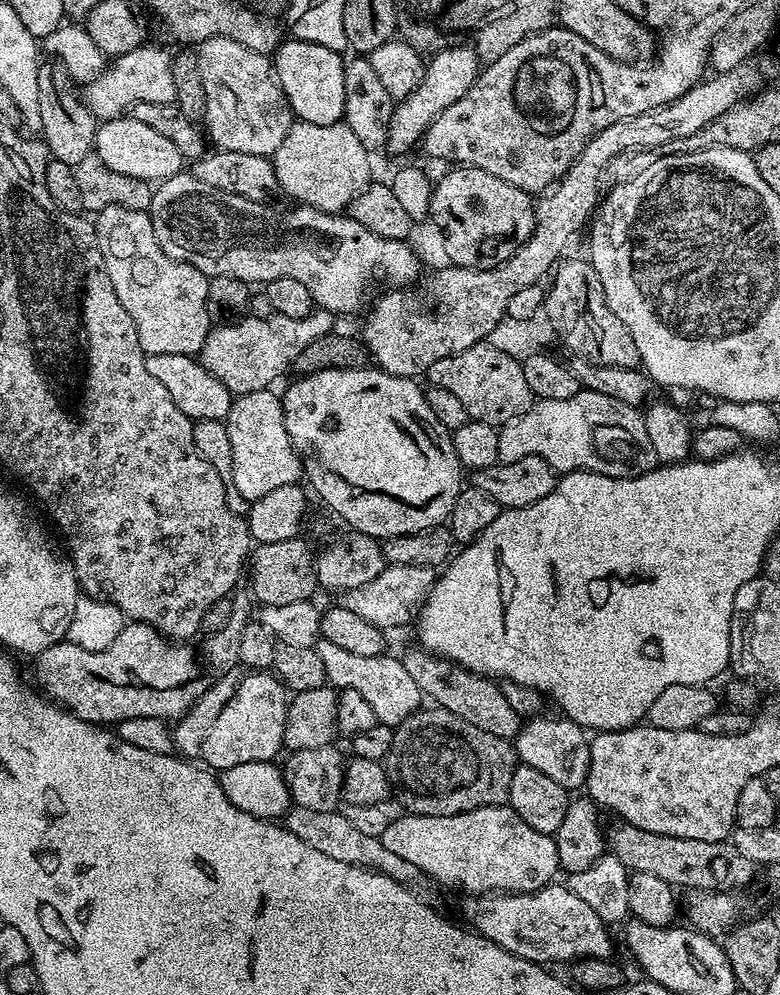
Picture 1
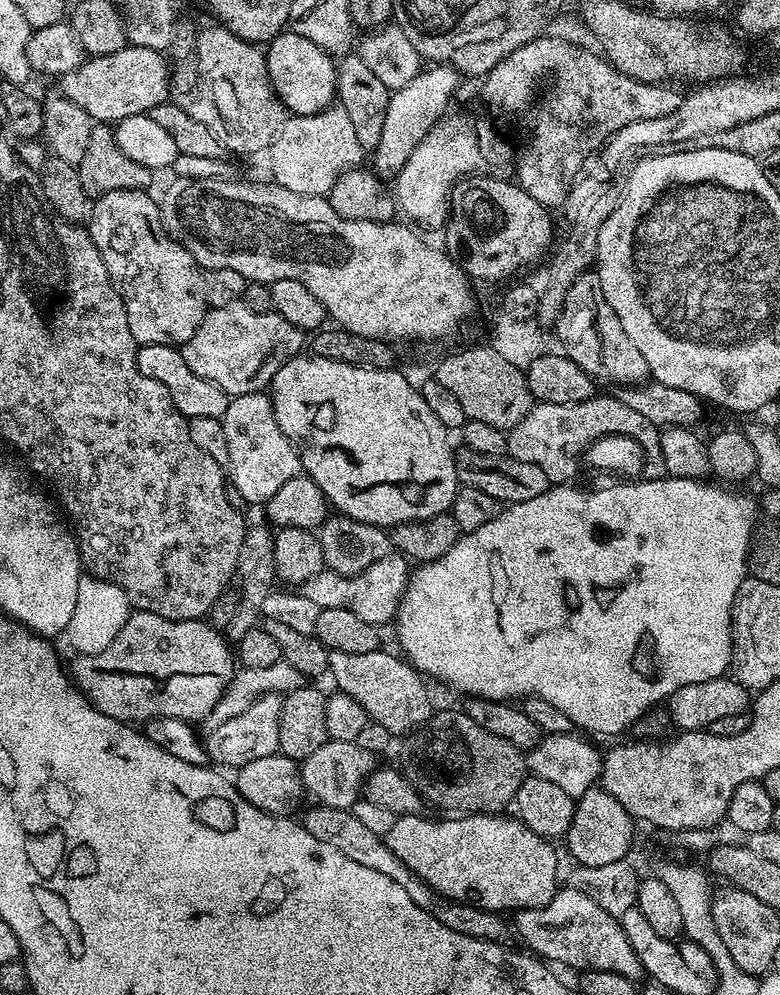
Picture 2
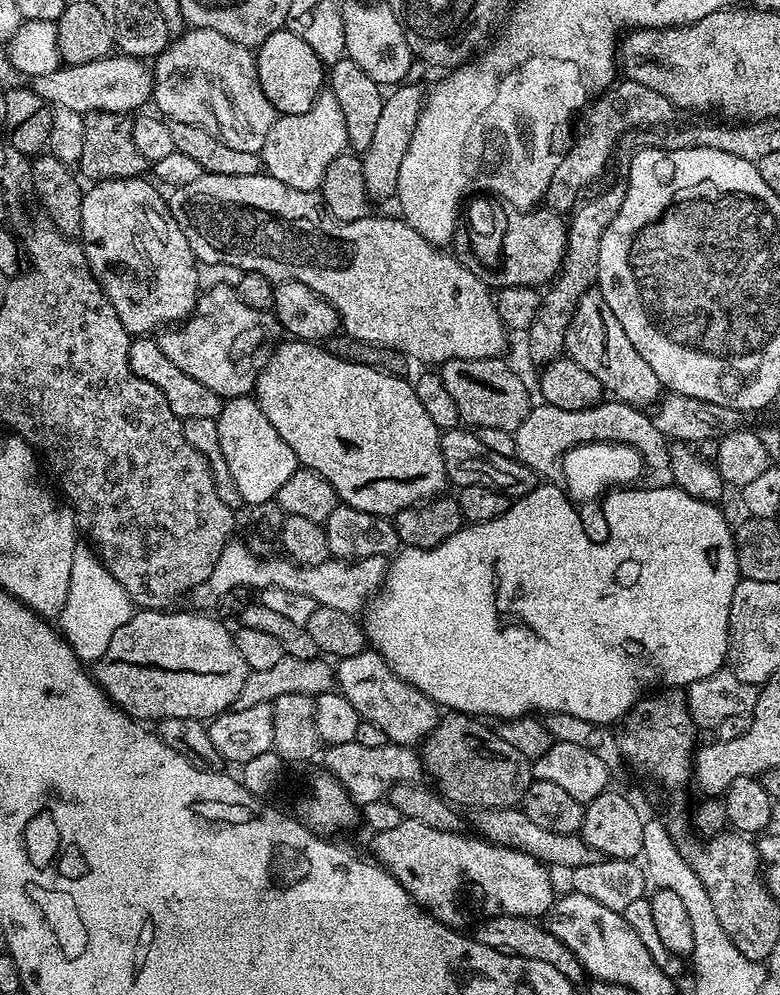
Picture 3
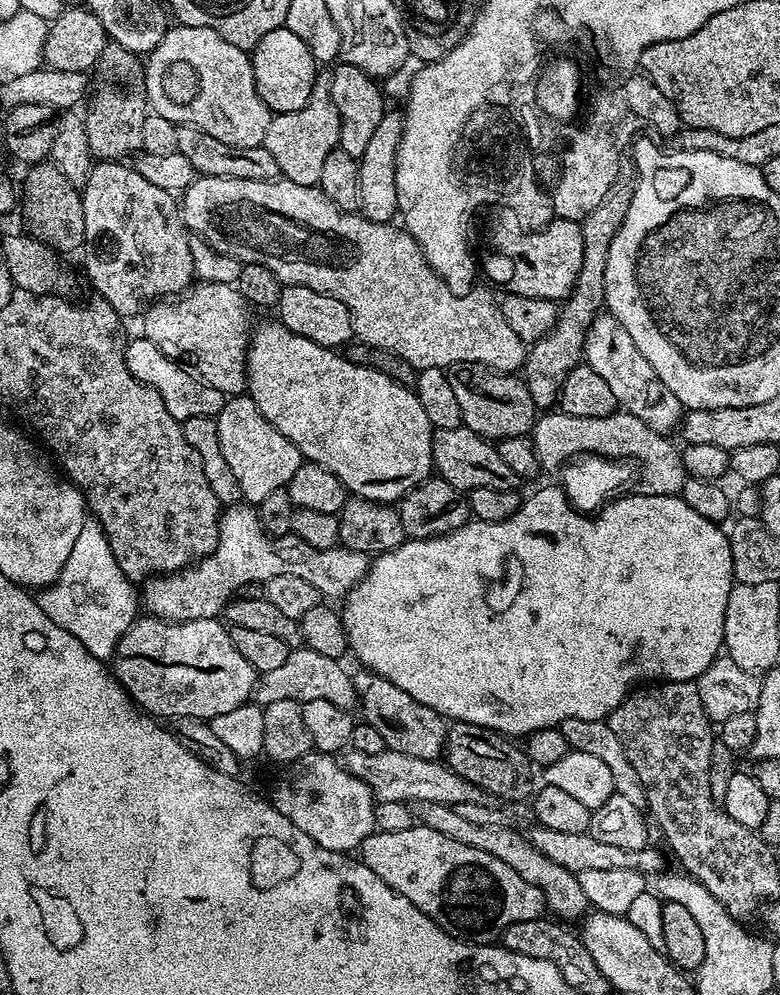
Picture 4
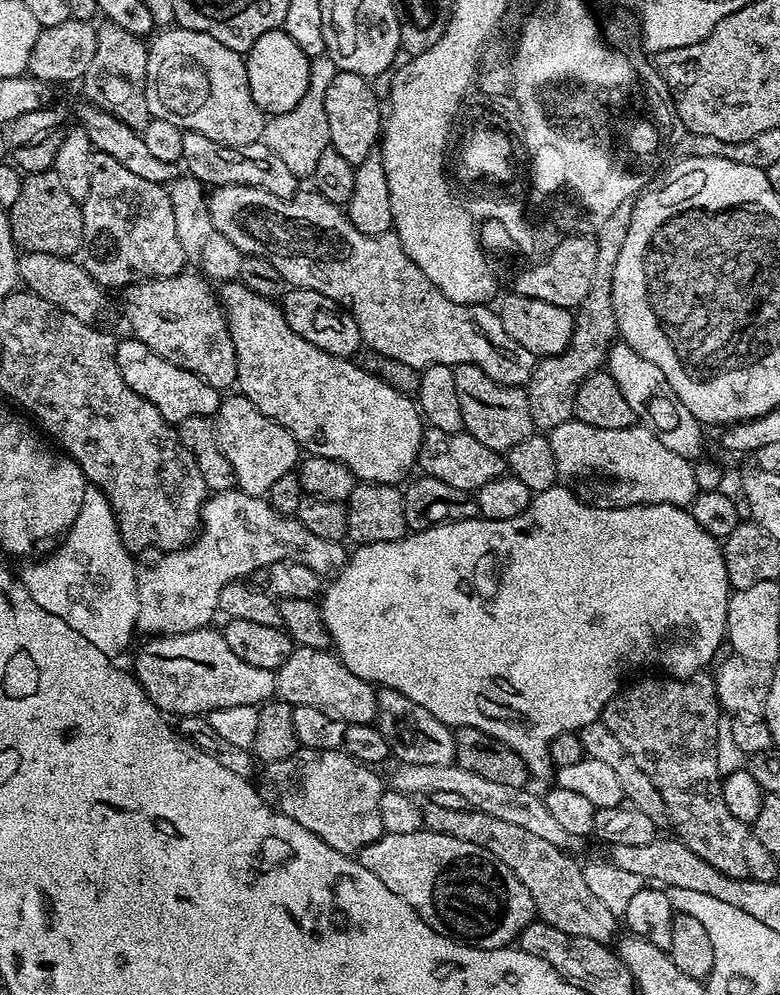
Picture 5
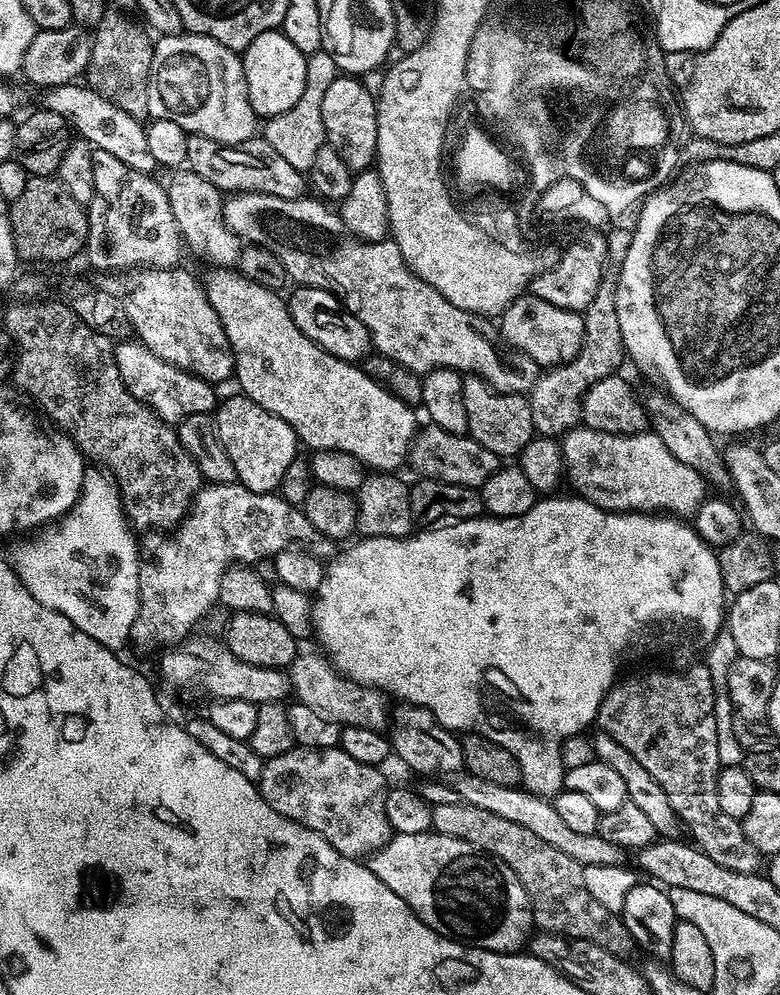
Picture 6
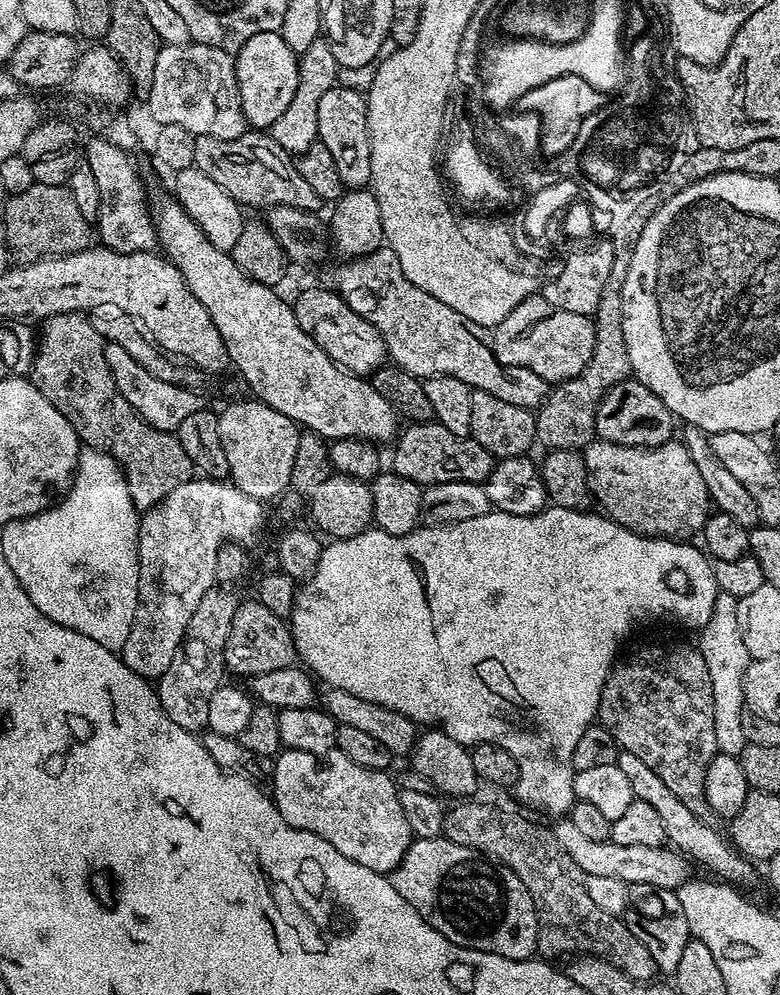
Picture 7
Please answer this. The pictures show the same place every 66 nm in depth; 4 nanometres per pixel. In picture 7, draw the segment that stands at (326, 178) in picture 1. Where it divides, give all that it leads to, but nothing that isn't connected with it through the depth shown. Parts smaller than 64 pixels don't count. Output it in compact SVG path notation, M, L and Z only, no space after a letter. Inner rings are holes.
M321 38L306 46L304 52L298 56L298 88L294 90L294 98L290 106L278 122L274 122L270 129L270 135L278 146L282 146L290 154L299 154L307 150L311 144L318 140L318 101L326 90L337 87L336 75L341 75L342 69L334 58L334 50L328 45L327 39Z

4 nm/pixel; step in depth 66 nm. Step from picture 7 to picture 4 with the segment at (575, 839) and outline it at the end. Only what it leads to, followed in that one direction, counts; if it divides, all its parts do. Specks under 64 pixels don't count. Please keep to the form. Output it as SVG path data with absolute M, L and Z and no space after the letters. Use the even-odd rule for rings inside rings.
M386 750L382 754L362 754L361 752L345 751L342 763L350 774L362 778L366 786L370 786L372 795L379 802L442 802L443 804L457 804L458 802L485 803L486 793L474 782L466 782L454 770L448 768L447 763L439 759L410 758L410 754Z

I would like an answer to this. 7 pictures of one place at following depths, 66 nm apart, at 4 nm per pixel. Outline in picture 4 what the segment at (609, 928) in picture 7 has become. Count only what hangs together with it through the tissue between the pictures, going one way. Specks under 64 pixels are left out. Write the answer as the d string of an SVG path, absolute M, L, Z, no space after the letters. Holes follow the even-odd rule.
M425 800L415 801L414 816L419 823L426 825L430 830L438 830L438 834L446 834L446 838L454 838L454 842L463 842L466 846L474 846L474 850L486 850L486 854L490 854L494 858L502 858L502 862L506 862L506 866L510 866L510 870L522 874L522 878L526 878L526 882L538 886L538 890L542 890L547 911L553 917L564 922L572 922L568 920L576 919L579 921L589 911L590 905L586 894L582 894L579 875L566 870L566 866L558 866L558 862L550 862L550 858L546 858L546 854L539 852L527 838L521 833L519 836L514 829L508 828L509 826L498 824L478 826L477 823L470 822L467 818L458 815L452 809L451 804L426 802Z

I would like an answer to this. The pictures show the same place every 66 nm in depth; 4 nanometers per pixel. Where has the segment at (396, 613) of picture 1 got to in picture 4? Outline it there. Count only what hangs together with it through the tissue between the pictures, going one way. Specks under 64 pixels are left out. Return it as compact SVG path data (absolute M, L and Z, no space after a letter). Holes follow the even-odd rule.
M228 506L220 514L220 541L216 548L203 560L180 569L179 572L157 574L148 577L142 584L142 608L147 615L156 616L159 620L197 620L198 618L217 619L223 613L228 601L233 599L247 584L259 585L270 578L278 578L278 574L294 574L296 578L306 578L314 590L318 590L321 597L337 596L343 598L348 595L357 582L368 573L370 556L367 552L350 550L343 546L335 548L315 548L302 538L287 534L284 536L269 535L265 531L257 509L252 506Z

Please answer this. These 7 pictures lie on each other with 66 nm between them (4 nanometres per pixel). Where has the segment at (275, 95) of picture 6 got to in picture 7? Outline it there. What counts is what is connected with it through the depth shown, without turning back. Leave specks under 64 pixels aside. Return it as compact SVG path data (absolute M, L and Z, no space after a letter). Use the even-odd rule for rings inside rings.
M267 32L266 34L254 34L246 43L240 45L239 52L235 53L234 63L236 65L236 89L240 95L240 105L245 121L253 129L271 129L278 118L286 111L286 106L290 106L291 99L294 98L294 90L298 88L298 56L286 46L286 42L281 38L279 32Z

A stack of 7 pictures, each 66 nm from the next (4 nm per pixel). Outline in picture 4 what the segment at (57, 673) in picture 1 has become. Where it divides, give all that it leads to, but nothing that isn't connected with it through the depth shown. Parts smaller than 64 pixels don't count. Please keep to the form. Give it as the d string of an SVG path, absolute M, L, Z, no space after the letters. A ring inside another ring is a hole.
M141 615L122 634L116 647L116 655L110 661L110 671L122 685L128 696L153 718L198 718L211 722L218 714L238 710L238 706L252 700L258 674L238 650L230 643L230 632L219 619L159 620L156 616Z

